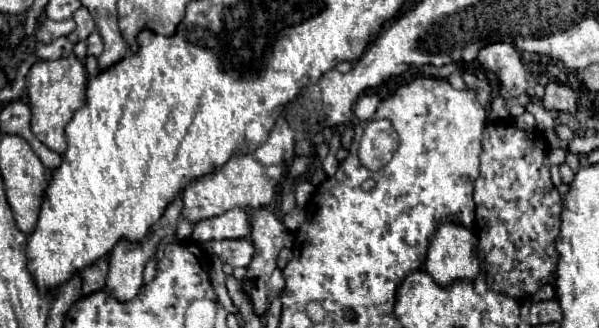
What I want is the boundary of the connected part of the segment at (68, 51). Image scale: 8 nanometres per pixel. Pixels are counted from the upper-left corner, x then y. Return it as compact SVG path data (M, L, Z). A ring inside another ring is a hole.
M62 37L62 39L56 39L48 45L36 45L34 53L42 59L42 61L54 61L54 59L62 59L62 57L70 57L72 55L72 43Z

